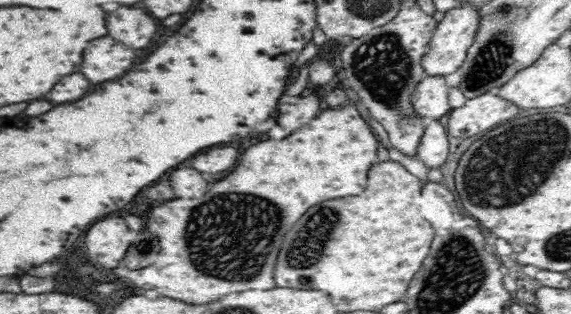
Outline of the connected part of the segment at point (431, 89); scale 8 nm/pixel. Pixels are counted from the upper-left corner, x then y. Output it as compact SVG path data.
M426 77L419 81L415 90L410 94L410 105L418 118L423 122L439 120L452 111L445 94L445 78Z

